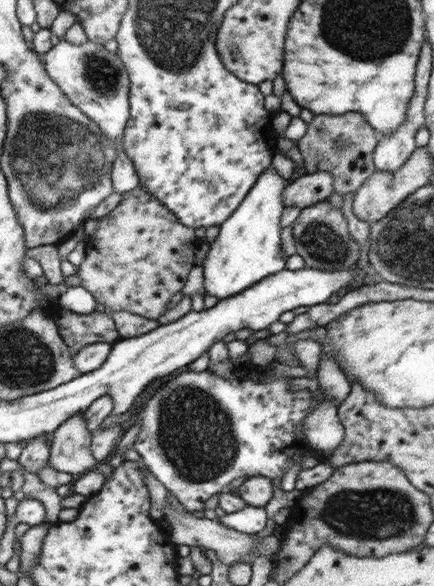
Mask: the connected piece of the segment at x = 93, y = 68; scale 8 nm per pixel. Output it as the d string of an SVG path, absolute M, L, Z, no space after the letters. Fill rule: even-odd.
M61 39L50 51L44 54L45 69L62 92L66 93L69 101L77 106L87 117L102 128L102 132L112 140L116 140L118 157L110 171L116 192L126 193L134 190L139 185L139 176L134 170L132 159L124 153L122 138L126 123L129 119L129 93L130 79L125 64L122 63L117 53L110 53L102 45L86 41L82 45L74 45Z

